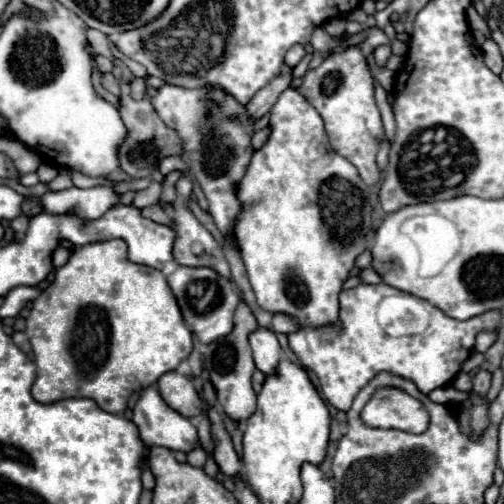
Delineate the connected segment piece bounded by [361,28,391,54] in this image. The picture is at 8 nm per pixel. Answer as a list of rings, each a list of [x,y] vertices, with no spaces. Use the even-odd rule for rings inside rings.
[[[371,28],[371,30],[369,30],[367,40],[361,44],[361,50],[363,50],[365,54],[371,54],[371,52],[373,52],[373,48],[377,48],[377,46],[381,46],[381,44],[391,46],[391,40],[385,36],[385,32],[383,32],[383,30],[379,30],[379,28]]]

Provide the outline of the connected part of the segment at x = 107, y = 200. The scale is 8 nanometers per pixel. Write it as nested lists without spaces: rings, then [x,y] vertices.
[[[93,186],[93,188],[67,188],[59,192],[47,192],[41,198],[43,210],[53,214],[77,214],[85,220],[101,218],[109,208],[119,204],[121,194],[113,186]]]

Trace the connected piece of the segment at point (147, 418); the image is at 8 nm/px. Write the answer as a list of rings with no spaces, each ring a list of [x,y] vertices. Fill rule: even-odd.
[[[153,386],[143,390],[133,408],[133,422],[147,446],[165,446],[181,452],[191,452],[199,446],[197,428],[191,420],[169,408]]]

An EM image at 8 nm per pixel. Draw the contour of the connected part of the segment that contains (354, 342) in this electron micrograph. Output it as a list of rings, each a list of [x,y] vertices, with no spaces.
[[[383,282],[359,284],[341,292],[339,324],[319,330],[299,328],[289,334],[289,346],[301,366],[319,378],[327,402],[347,412],[357,390],[383,370],[413,380],[425,394],[449,386],[459,366],[469,358],[475,336],[483,330],[495,330],[499,320],[501,314],[491,310],[469,322],[457,322],[429,302]]]

